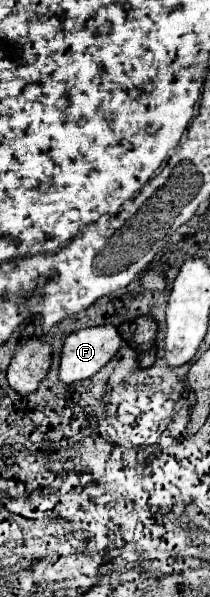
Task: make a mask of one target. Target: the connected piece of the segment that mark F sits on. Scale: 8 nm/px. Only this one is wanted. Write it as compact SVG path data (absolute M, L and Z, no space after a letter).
M112 324L72 332L64 340L60 358L60 380L72 384L94 376L118 352L122 336Z

